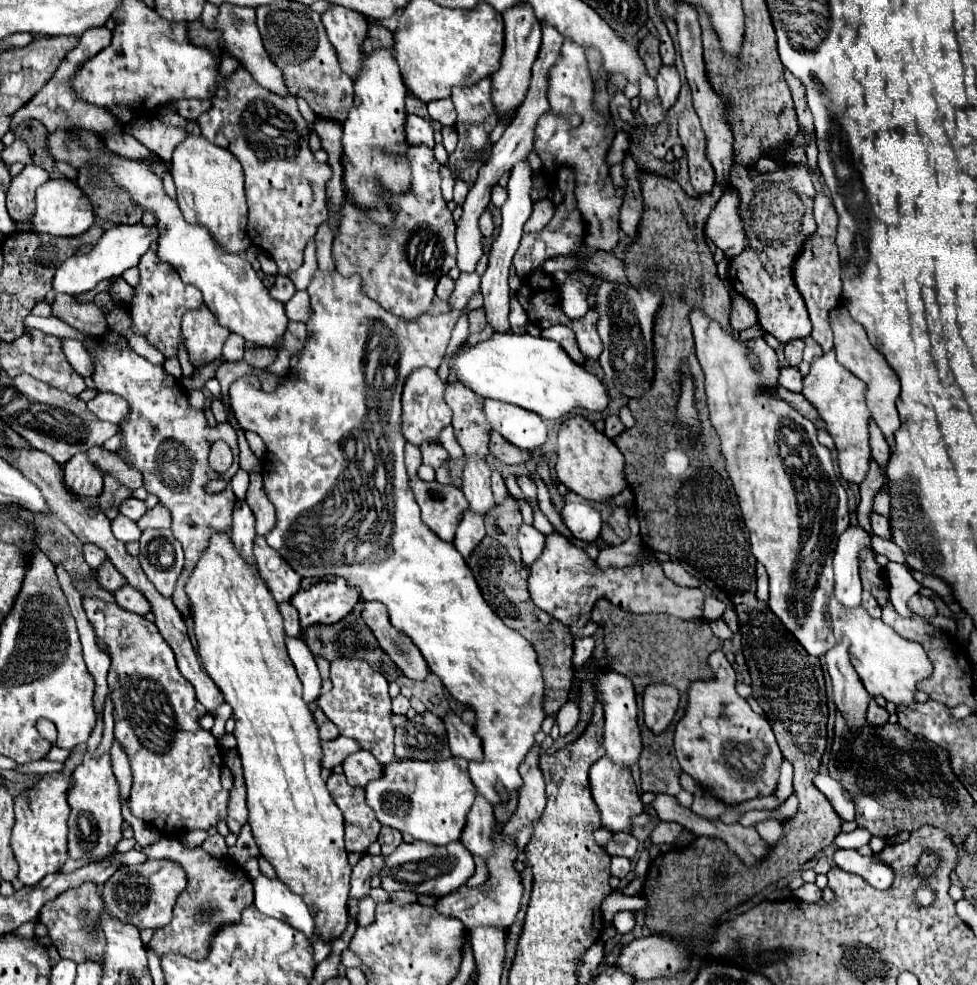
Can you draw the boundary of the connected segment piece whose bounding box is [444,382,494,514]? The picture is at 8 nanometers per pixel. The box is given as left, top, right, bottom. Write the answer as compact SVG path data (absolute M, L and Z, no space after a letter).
M446 382L444 398L446 398L446 404L452 408L454 436L462 446L464 460L466 460L466 466L462 472L462 492L470 502L470 510L486 514L494 504L494 498L490 490L490 468L486 464L486 458L490 456L488 442L490 442L492 426L488 426L488 418L484 418L484 398L468 390L462 382Z

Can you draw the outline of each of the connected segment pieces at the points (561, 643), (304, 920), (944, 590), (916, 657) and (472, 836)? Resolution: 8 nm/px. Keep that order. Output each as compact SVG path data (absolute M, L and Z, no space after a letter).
M486 536L480 546L472 552L472 558L468 558L468 568L472 570L480 592L484 600L490 604L494 612L500 614L506 626L520 632L536 650L538 662L544 670L544 710L546 714L556 714L560 706L568 700L572 680L574 680L574 666L572 666L572 636L568 632L568 626L558 622L556 618L550 618L546 612L542 612L528 594L528 568L518 568L516 562L510 558L510 554L496 542L494 538Z
M260 874L252 880L254 884L254 906L272 918L288 922L292 928L302 930L310 940L314 940L314 920L304 904L304 900L288 890L280 880Z
M916 571L911 572L911 574L923 587L933 590L940 597L945 597L952 593L948 584L938 577L924 575Z
M836 598L830 600L830 616L832 616L832 628L836 634L836 640L846 636L850 644L850 662L856 668L864 688L872 696L882 696L886 702L892 702L896 706L908 706L914 708L916 700L916 684L932 674L932 662L926 656L924 648L918 642L902 638L896 630L886 626L880 618L874 620L868 616L868 612L858 608L844 608Z
M476 794L476 800L472 804L472 810L468 812L466 826L462 832L460 842L472 852L478 854L480 858L488 858L492 854L492 828L494 828L494 812L480 794Z

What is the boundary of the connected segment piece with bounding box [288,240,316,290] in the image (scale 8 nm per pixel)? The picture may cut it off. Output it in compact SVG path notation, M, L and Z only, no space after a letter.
M310 240L308 248L306 248L306 254L304 254L304 266L290 272L288 276L298 290L306 290L314 272L316 272L316 246L314 246L314 240Z

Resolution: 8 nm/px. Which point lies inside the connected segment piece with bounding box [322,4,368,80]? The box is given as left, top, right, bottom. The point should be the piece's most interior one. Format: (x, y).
(346, 29)

